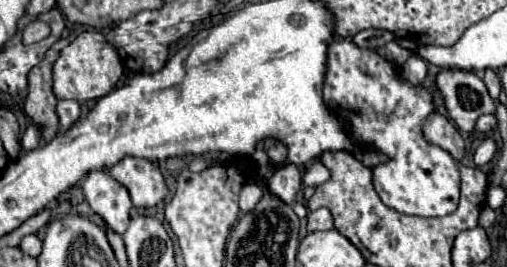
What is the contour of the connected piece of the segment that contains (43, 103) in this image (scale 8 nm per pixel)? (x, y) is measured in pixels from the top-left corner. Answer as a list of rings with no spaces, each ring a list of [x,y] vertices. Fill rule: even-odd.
[[[53,45],[45,59],[35,65],[29,73],[29,93],[25,99],[25,113],[31,117],[33,125],[41,129],[41,139],[49,143],[59,131],[59,119],[55,113],[57,97],[53,95],[51,69],[59,57],[59,45]]]

